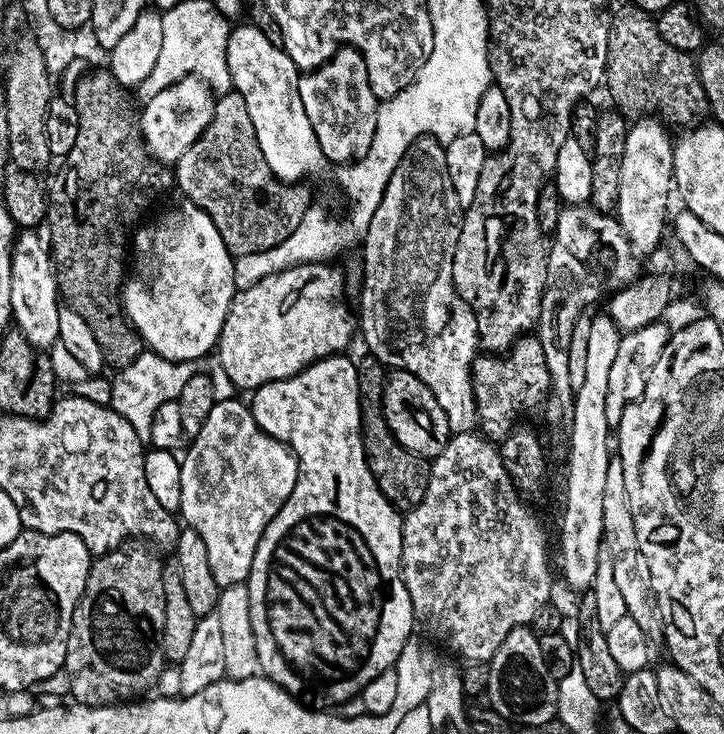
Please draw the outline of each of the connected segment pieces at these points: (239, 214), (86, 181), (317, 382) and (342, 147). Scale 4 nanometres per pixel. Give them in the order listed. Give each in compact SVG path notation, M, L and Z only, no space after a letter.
M229 90L216 96L214 114L202 130L198 142L182 154L182 158L174 165L174 184L180 187L185 201L198 206L218 226L218 234L222 234L222 242L226 242L226 250L234 258L244 254L253 254L278 246L283 239L298 227L298 222L314 204L312 192L304 182L285 182L278 179L266 166L266 158L262 158L262 150L258 146L258 138L254 134L254 126L250 123L250 114L246 114L246 102L242 102L242 94Z
M92 70L76 84L74 103L80 119L80 133L74 141L74 150L63 157L64 169L60 172L60 180L50 184L50 203L46 217L46 229L52 235L50 251L52 262L56 266L56 286L63 303L71 311L86 318L86 326L94 338L98 338L98 346L102 346L105 365L119 370L130 366L146 345L128 323L122 311L122 289L126 279L126 249L130 244L130 230L141 223L144 211L151 206L152 200L148 191L159 184L169 183L170 176L165 165L153 160L144 147L144 138L140 135L137 113L128 109L124 101L125 89L113 78L111 71Z
M344 354L327 356L325 360L318 360L315 364L304 368L297 376L262 385L251 393L252 400L250 399L254 422L260 424L260 428L267 436L272 436L288 445L300 461L300 473L294 490L290 498L286 498L278 514L274 514L274 518L266 526L258 542L258 550L254 550L254 562L250 566L250 574L246 581L250 594L250 626L254 626L254 646L258 650L260 671L267 679L273 680L278 687L286 690L291 696L304 702L311 702L316 706L337 706L359 697L366 685L374 682L378 674L382 674L382 670L395 665L396 659L402 654L405 644L413 635L412 628L414 629L410 594L406 590L404 579L400 576L400 555L404 537L402 516L378 490L368 469L368 463L364 457L364 443L360 437L358 374L355 363L351 359L348 361L346 357L347 355Z
M343 45L321 67L305 71L298 92L325 161L345 164L365 156L377 128L380 101L369 84L365 60L356 48Z

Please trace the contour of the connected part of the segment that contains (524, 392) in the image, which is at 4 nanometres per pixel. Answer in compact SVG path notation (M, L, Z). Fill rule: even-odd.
M525 334L503 354L480 354L472 362L472 393L478 428L485 437L503 438L523 412L545 403L552 386L542 343L536 334Z

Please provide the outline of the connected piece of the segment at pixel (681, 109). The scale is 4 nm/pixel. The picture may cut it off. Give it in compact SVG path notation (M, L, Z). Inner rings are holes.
M632 2L617 12L615 9L608 25L608 61L603 83L608 84L608 92L616 103L613 104L615 111L625 118L645 115L648 96L656 96L655 111L661 117L675 112L680 116L700 116L708 112L706 90L702 90L695 59L670 46L670 42L658 34L655 19Z

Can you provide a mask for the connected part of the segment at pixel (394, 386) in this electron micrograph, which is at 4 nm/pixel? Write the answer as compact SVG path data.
M401 368L391 369L384 377L384 417L396 441L406 450L425 458L442 454L453 435L446 410L442 410L438 398L430 394L430 386L426 386L422 378L414 378L414 374Z

